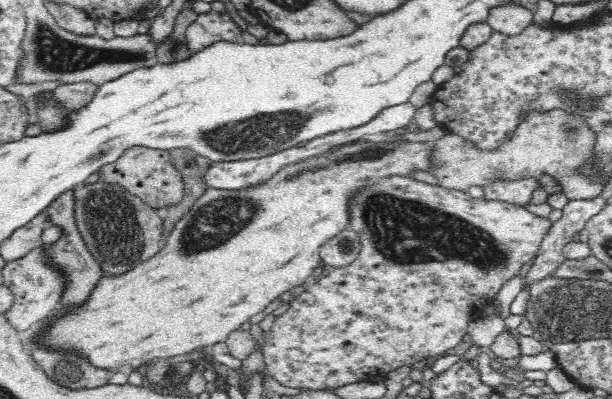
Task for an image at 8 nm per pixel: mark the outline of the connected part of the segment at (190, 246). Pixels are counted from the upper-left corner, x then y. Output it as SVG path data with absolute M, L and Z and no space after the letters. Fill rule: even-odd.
M364 139L358 140L355 142L349 143L349 145L344 145L341 149L333 149L333 151L329 151L327 153L331 153L330 155L323 155L323 159L307 159L305 163L293 163L291 166L283 167L281 170L277 171L269 181L265 181L265 183L261 183L261 185L257 185L255 187L251 187L251 189L243 189L241 191L231 191L231 190L224 190L224 189L215 189L208 187L208 189L203 193L199 199L193 204L193 207L181 216L181 219L178 219L173 226L171 231L168 231L167 235L164 237L165 247L159 251L159 253L155 253L151 259L147 259L147 261L143 261L143 263L139 263L137 267L133 267L131 271L125 271L125 273L121 273L121 275L111 275L111 277L101 277L99 281L97 281L97 285L91 289L91 295L81 303L81 305L75 305L75 307L69 306L67 309L61 310L60 312L54 311L53 315L49 315L47 317L48 324L40 330L40 326L31 330L29 333L25 335L27 342L36 343L39 347L42 347L45 351L56 351L56 353L74 353L74 355L79 355L79 357L84 357L88 361L88 364L91 367L96 367L97 369L106 369L107 371L111 371L112 373L118 372L122 367L133 367L138 369L143 369L143 366L146 364L148 365L151 361L155 359L167 359L167 357L175 357L175 355L187 355L187 353L191 353L191 351L195 351L198 347L205 347L205 345L213 345L214 343L225 342L227 336L231 333L231 331L235 331L239 329L243 323L249 322L249 318L253 317L253 315L257 315L257 313L261 313L264 311L265 307L275 299L275 297L280 296L284 291L293 289L296 286L302 285L306 279L311 275L311 271L314 267L318 265L322 265L322 259L319 255L319 246L322 246L322 243L328 241L330 237L333 237L336 233L342 232L342 229L347 228L347 199L349 199L349 195L361 185L361 179L365 179L365 177L383 177L383 175L408 175L411 170L425 170L428 171L428 157L431 157L431 149L433 149L433 145L431 144L401 144L401 143L379 143L379 145L372 145L368 144Z

